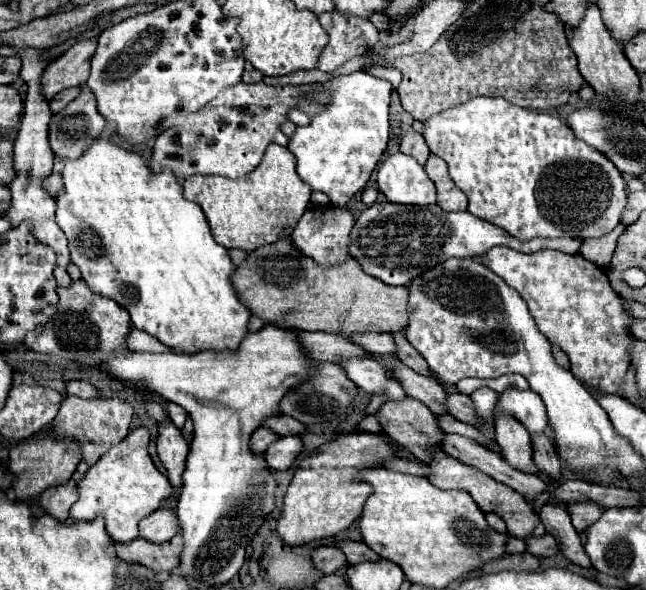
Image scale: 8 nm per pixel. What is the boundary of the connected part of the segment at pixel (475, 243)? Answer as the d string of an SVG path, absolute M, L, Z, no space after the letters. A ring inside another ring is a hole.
M375 202L359 214L361 222L353 226L349 256L355 258L363 272L379 278L391 286L409 284L419 272L431 268L451 256L475 256L483 254L493 246L509 246L519 252L537 252L537 250L559 250L565 254L577 254L581 242L575 238L533 238L517 240L515 236L503 232L503 228L479 220L469 212L443 212L437 204L431 206L405 206L391 202ZM369 220L375 220L369 222Z

